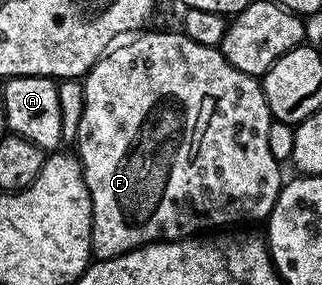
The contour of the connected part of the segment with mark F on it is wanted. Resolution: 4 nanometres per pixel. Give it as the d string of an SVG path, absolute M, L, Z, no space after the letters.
M177 31L177 33L148 32L141 32L120 43L125 43L125 45L117 44L109 48L103 57L96 60L92 70L84 74L82 78L84 106L80 109L80 122L76 125L74 153L80 158L80 166L84 168L84 182L90 191L92 256L96 261L109 261L118 255L129 253L132 249L140 249L143 245L153 245L155 241L178 241L203 234L205 231L220 231L225 227L236 227L232 225L238 224L239 221L263 222L270 215L280 194L282 165L274 159L274 155L270 155L270 146L266 140L266 134L270 131L270 123L274 118L264 98L261 82L255 77L238 71L238 67L234 67L220 54L217 46L195 42L183 31Z

